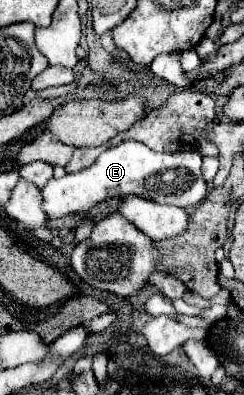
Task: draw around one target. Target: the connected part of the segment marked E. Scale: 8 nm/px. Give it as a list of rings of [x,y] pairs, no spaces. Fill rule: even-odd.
[[[126,140],[102,152],[92,166],[74,174],[66,174],[64,178],[58,180],[52,178],[48,186],[42,188],[44,212],[50,218],[62,218],[78,214],[82,210],[90,210],[92,206],[108,198],[128,196],[128,194],[138,194],[154,202],[176,204],[180,208],[192,210],[208,194],[208,186],[202,178],[200,168],[202,168],[202,156],[196,150],[154,152],[140,142]]]

